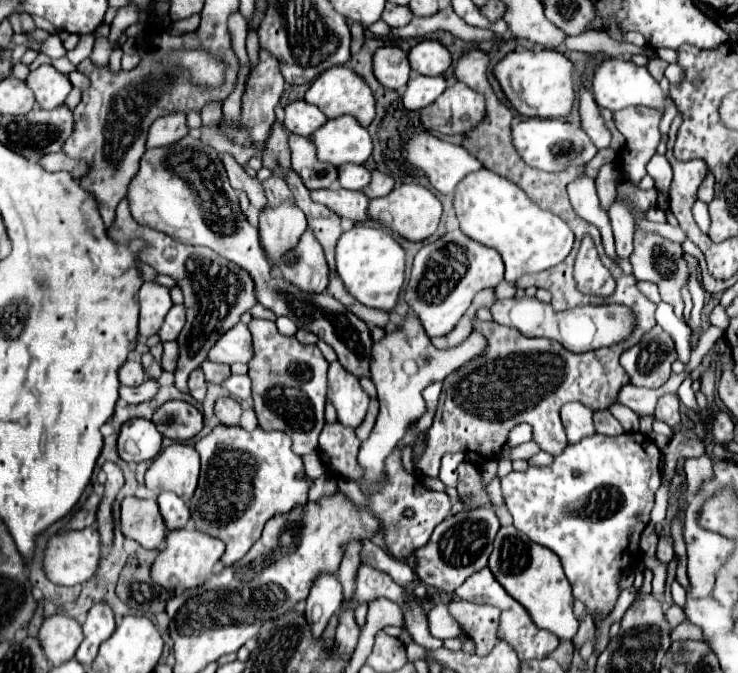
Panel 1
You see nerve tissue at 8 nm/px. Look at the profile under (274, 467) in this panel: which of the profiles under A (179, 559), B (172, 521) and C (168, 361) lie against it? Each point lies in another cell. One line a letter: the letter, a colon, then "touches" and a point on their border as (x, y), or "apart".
A: touches (213, 537)
B: touches (189, 513)
C: apart

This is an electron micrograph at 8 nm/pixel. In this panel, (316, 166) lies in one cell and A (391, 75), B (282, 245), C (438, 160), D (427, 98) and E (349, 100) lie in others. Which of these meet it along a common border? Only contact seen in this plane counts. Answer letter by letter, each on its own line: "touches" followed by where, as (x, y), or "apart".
A: apart
B: apart
C: apart
D: apart
E: apart

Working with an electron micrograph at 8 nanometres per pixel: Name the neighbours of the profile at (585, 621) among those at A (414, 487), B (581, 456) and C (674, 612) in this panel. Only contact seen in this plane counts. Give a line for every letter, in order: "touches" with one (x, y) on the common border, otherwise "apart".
A: apart
B: touches (585, 609)
C: apart

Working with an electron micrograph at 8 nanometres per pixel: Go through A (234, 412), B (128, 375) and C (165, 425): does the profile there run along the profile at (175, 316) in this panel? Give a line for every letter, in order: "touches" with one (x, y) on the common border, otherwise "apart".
A: apart
B: apart
C: apart

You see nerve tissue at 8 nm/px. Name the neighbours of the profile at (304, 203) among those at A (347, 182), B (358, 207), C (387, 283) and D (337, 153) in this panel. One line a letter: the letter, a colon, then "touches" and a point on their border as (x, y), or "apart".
A: apart
B: touches (324, 205)
C: touches (334, 250)
D: apart

